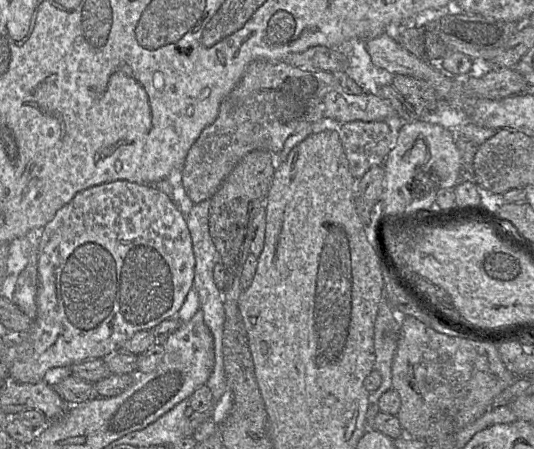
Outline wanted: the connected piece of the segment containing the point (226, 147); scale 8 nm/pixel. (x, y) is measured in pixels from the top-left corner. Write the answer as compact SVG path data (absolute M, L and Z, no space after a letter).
M284 61L251 62L238 84L222 100L214 122L203 129L187 153L181 169L182 184L187 196L194 204L210 199L237 163L253 150L266 150L273 154L281 152L286 139L291 134L324 117L323 99L330 92L339 92L338 74L303 70Z

